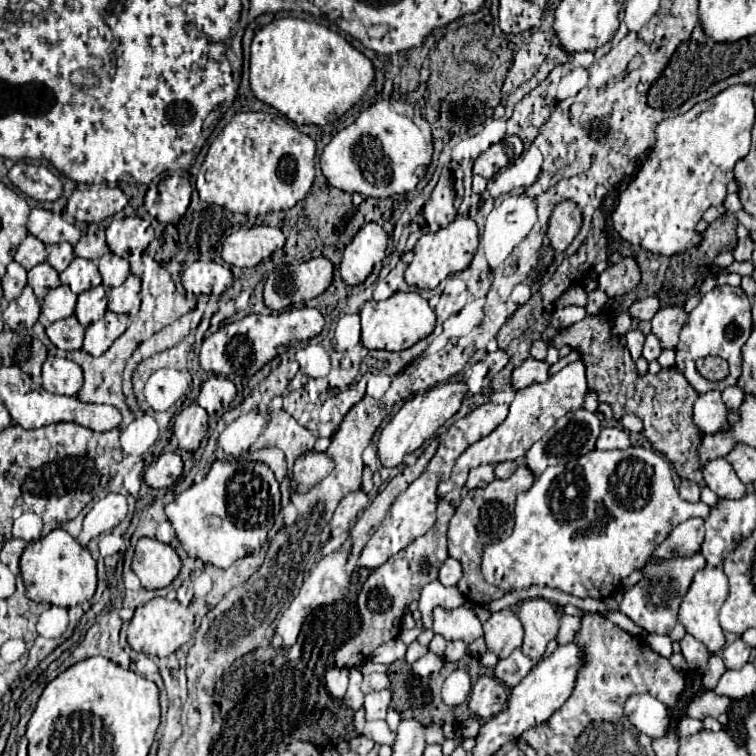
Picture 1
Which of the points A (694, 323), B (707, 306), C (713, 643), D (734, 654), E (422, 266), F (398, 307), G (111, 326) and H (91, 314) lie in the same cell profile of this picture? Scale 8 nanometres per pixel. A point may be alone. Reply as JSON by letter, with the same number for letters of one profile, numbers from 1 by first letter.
{"A":1,"B":1,"C":2,"D":3,"E":4,"F":5,"G":6,"H":7}

